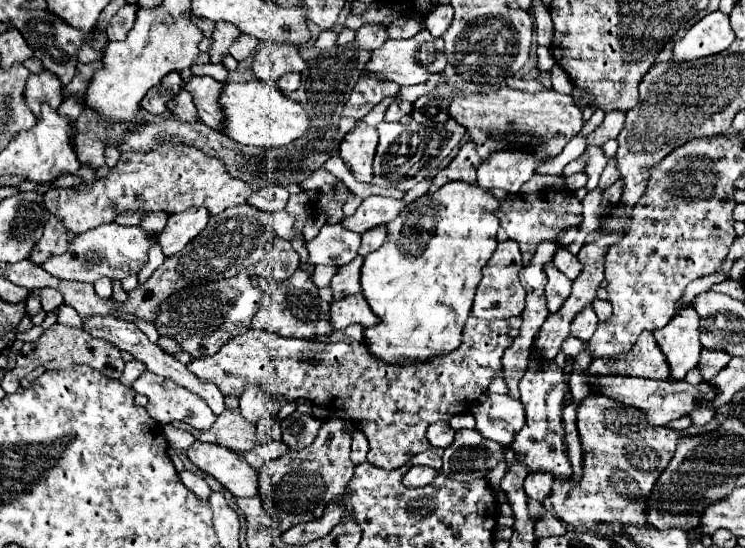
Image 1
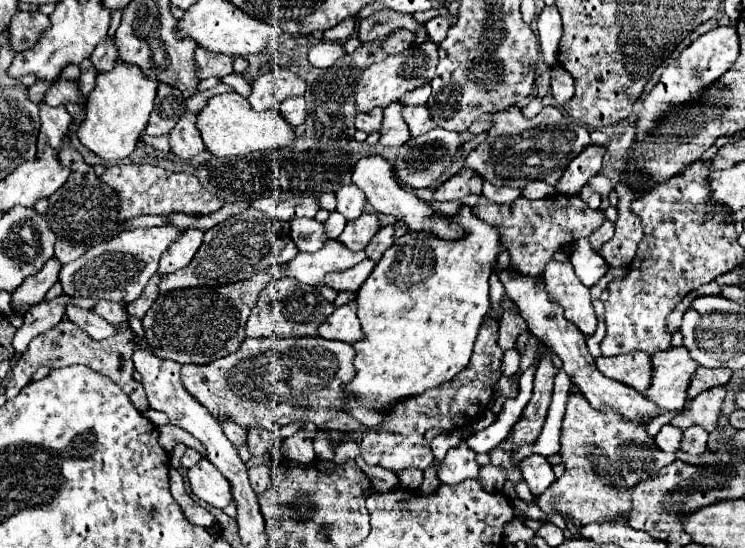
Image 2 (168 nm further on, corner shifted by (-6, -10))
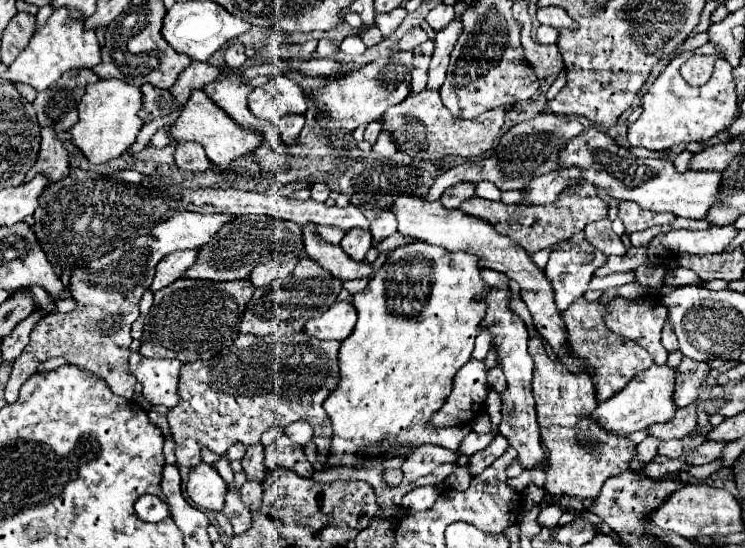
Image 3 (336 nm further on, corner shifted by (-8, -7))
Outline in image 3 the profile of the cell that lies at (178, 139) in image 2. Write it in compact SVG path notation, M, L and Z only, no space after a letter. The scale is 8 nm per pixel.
M182 142L176 146L176 166L180 170L192 170L192 172L206 172L210 168L210 160L206 158L206 152L200 144L194 142Z

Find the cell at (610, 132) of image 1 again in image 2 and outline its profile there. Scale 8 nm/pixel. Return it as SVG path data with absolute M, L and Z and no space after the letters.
M588 145L566 167L562 179L556 183L556 191L562 193L562 195L576 195L584 187L584 183L588 183L588 179L600 171L604 153L606 153L606 147Z

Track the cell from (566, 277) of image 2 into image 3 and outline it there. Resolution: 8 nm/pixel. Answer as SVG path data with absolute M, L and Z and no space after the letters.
M586 240L582 244L556 246L550 252L544 272L552 282L560 312L564 312L576 298L582 298L590 278L602 264L606 264L606 256Z

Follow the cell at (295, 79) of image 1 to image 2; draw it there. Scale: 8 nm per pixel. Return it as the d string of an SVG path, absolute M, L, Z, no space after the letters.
M292 97L292 99L286 99L282 105L280 105L280 115L290 123L290 125L300 125L304 119L306 119L306 101L304 97Z

